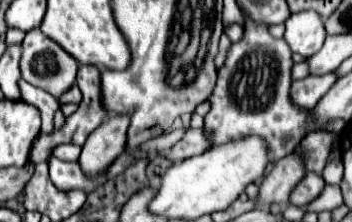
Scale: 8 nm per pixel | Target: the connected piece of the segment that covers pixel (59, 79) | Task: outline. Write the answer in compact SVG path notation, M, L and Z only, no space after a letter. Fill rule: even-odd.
M31 29L25 35L25 39L21 43L21 49L23 49L23 55L21 55L21 77L27 83L51 93L53 97L61 97L67 89L71 89L71 85L75 83L75 75L77 75L79 63L65 49L61 49L61 45L57 45L53 39L43 35L41 29Z

